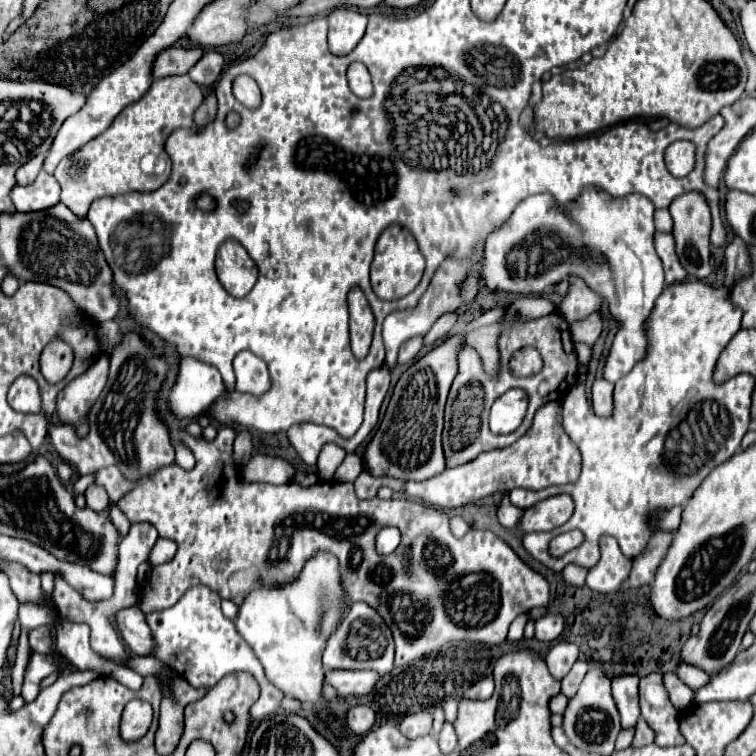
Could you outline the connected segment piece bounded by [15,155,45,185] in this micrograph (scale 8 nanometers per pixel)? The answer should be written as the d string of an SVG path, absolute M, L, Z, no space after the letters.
M37 155L37 157L33 157L31 161L27 161L23 167L19 167L17 169L17 183L19 185L29 185L31 181L35 181L35 177L37 177L37 173L41 171L41 167L43 167L43 155Z

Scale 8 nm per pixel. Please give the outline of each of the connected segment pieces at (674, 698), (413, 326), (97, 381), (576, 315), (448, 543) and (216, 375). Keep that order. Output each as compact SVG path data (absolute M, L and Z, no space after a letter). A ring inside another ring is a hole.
M673 671L673 673L665 673L663 675L663 685L665 685L665 689L667 689L667 693L669 693L669 699L671 699L671 703L681 711L681 709L685 709L687 705L689 705L689 701L691 701L691 689L683 683L683 681L679 681L679 677L677 677L677 673Z
M447 259L439 271L435 273L427 293L421 297L419 305L415 309L405 309L405 311L395 311L391 313L385 323L383 323L383 341L385 341L385 349L387 349L387 359L385 359L385 365L387 367L393 367L397 363L397 349L401 347L403 341L415 337L415 335L425 335L435 319L439 319L443 313L451 313L455 309L461 307L461 299L459 299L459 293L457 293L457 285L459 281L467 275L467 269L469 269L469 263L467 261L455 261L455 259Z
M99 355L99 359L87 369L87 373L79 375L75 381L67 383L65 389L59 391L57 397L57 419L63 425L71 425L79 437L87 435L87 413L91 405L99 399L101 389L107 383L109 375L109 355Z
M567 277L569 281L569 291L563 297L563 301L557 307L557 313L569 323L573 325L575 321L583 321L585 317L589 317L591 313L599 311L603 305L603 299L591 291L591 287L587 287L587 283L581 277Z
M221 427L213 441L195 439L185 431L179 433L179 439L195 453L195 467L191 471L177 465L165 467L153 475L155 485L137 485L117 503L131 523L149 521L157 527L161 537L169 537L177 543L177 557L165 565L153 567L149 585L137 589L137 603L145 613L173 607L183 593L195 585L207 585L209 589L215 589L219 597L241 605L243 597L259 581L293 581L305 559L323 549L339 559L349 601L369 603L387 621L395 637L395 665L405 667L409 661L431 651L439 653L447 641L475 641L485 645L503 643L509 625L519 613L547 607L549 603L549 583L545 577L527 567L515 551L491 531L471 531L463 539L457 539L449 529L449 515L445 511L407 499L383 501L373 497L371 501L359 501L353 483L319 481L311 487L303 487L295 481L285 485L247 483L241 479L241 467L233 457L235 431L231 427ZM383 527L397 527L401 531L401 543L391 555L379 555L375 549L377 533ZM275 543L281 545L281 551L273 551ZM453 583L459 583L459 623L455 623L445 609L445 599L451 597L445 593Z
M183 357L169 403L179 419L197 417L227 393L221 373L193 357Z

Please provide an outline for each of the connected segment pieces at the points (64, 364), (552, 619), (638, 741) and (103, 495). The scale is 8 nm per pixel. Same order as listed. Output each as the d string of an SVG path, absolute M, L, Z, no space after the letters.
M61 339L51 341L41 353L41 373L49 383L61 381L73 365L73 351Z
M547 611L535 623L535 637L539 641L555 641L565 629L565 617L561 613Z
M639 719L639 723L635 725L635 737L633 737L633 747L645 747L645 745L651 745L653 743L653 731L651 727L647 725L644 719Z
M89 485L84 492L86 506L91 507L93 511L107 511L109 509L109 495L105 491L105 487L101 485Z

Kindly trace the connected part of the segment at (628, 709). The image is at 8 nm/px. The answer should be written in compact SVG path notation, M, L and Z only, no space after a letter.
M621 675L613 679L613 699L617 703L621 725L623 729L629 729L639 719L639 697L637 697L637 675Z

